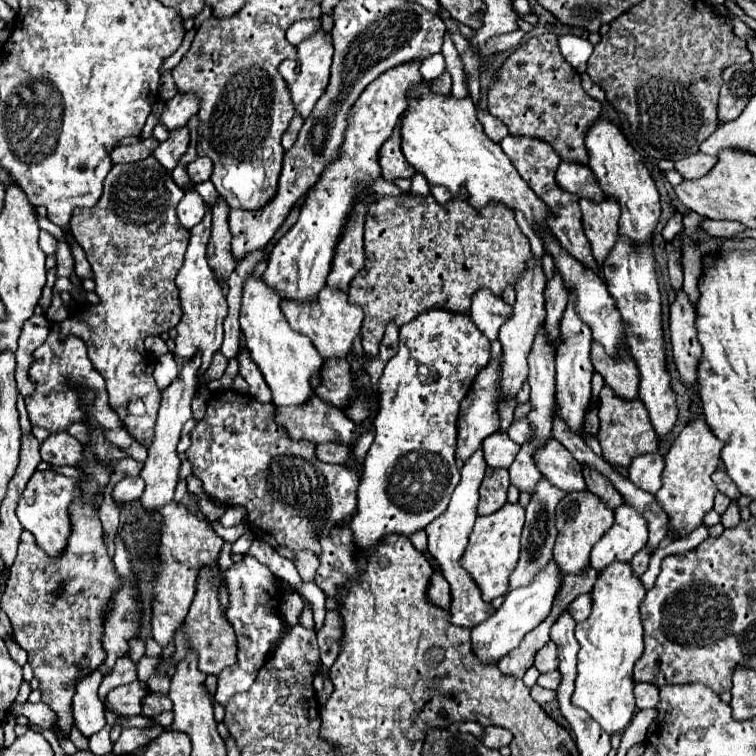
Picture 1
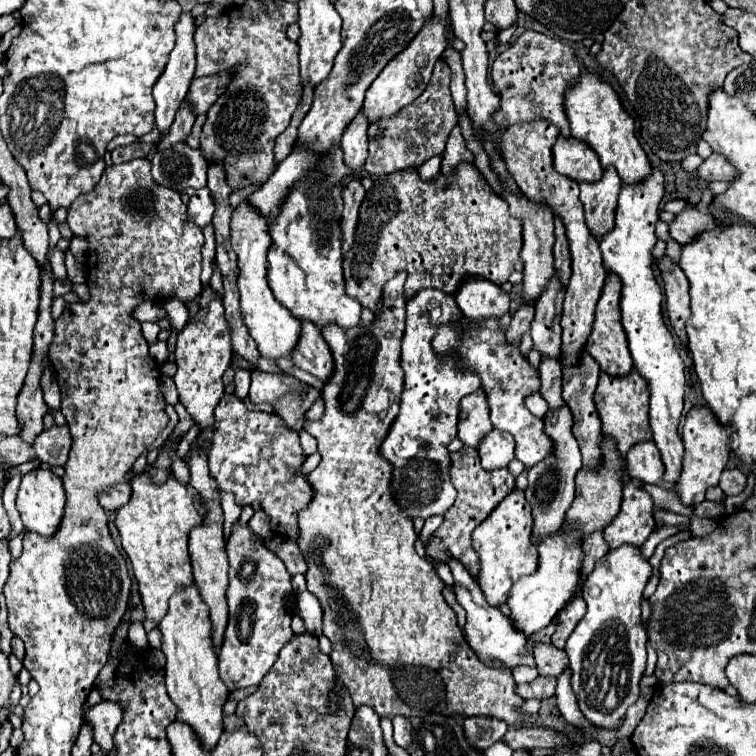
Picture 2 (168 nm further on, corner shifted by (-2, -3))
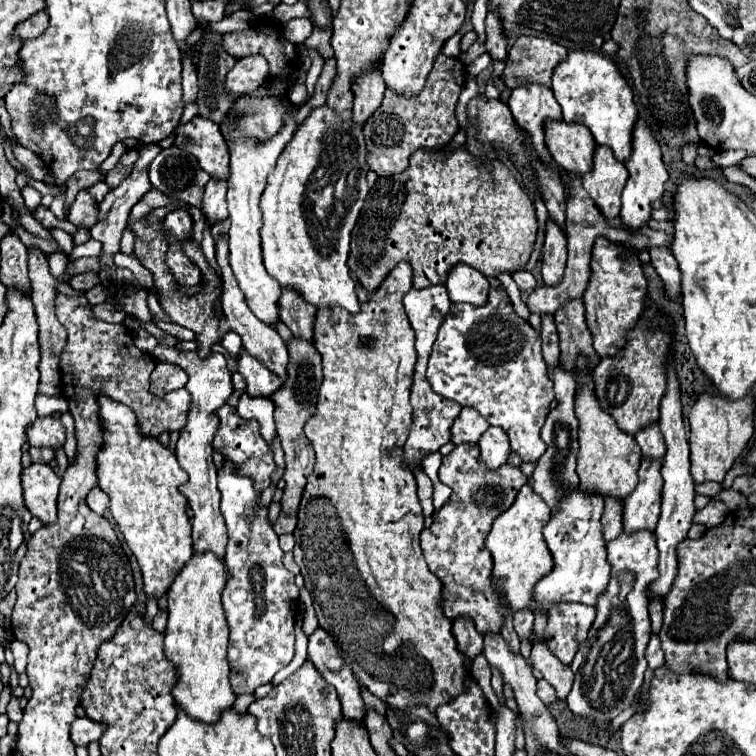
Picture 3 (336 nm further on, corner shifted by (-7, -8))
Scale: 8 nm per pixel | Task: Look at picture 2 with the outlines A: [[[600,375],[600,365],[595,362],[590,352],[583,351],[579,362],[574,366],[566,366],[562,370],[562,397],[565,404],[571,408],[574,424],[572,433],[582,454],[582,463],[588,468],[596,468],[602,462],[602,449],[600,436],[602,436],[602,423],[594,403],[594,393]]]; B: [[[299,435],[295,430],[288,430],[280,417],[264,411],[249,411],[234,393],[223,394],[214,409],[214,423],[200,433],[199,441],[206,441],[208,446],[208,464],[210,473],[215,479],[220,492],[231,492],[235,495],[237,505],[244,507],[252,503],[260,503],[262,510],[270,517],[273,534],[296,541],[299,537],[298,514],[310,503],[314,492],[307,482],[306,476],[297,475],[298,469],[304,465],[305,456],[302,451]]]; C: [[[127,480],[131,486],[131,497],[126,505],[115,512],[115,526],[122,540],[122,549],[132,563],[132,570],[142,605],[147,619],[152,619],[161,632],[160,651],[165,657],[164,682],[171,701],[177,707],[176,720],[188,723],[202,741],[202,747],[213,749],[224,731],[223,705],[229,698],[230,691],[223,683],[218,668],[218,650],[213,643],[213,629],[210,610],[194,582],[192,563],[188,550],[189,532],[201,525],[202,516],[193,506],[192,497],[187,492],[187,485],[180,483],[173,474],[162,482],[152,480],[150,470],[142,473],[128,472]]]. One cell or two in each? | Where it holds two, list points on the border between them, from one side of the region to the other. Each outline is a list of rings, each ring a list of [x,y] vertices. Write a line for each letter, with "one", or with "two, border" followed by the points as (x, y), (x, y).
A: one
B: one
C: two, border (194, 582), (180, 588), (167, 601), (166, 612), (158, 624)

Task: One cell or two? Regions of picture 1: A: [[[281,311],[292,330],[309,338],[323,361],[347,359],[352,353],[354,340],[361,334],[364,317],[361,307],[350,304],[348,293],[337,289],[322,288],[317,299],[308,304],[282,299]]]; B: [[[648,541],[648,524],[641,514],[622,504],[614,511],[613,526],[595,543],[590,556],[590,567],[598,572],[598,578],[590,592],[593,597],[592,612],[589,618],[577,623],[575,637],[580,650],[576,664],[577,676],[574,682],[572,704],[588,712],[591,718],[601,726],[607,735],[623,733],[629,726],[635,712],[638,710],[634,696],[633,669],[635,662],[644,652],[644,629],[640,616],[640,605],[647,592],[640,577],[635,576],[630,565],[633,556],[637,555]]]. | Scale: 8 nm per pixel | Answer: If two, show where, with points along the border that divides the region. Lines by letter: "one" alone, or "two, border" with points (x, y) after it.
A: one
B: two, border (629, 563), (613, 561), (598, 575)

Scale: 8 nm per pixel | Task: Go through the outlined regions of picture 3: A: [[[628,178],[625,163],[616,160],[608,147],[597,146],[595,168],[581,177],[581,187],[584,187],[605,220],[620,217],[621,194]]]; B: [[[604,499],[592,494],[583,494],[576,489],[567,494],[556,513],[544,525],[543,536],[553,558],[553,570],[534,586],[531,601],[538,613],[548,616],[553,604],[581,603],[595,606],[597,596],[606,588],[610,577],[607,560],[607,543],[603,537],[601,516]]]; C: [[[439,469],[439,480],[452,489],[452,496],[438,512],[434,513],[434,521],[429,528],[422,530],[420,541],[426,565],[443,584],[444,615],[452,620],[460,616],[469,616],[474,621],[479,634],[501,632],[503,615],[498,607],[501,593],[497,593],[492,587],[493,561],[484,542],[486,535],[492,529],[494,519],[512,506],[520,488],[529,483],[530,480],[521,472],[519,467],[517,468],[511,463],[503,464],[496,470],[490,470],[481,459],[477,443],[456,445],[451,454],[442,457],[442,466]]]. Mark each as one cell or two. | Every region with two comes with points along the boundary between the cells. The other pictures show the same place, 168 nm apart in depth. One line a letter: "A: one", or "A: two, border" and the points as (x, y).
A: one
B: one
C: one

